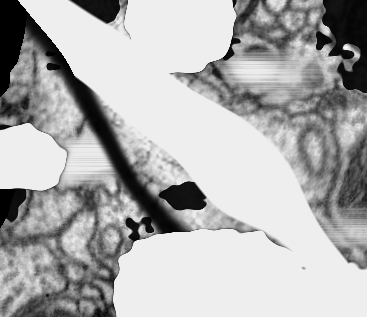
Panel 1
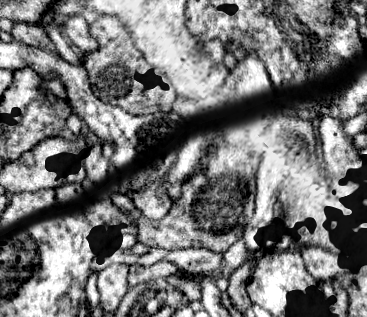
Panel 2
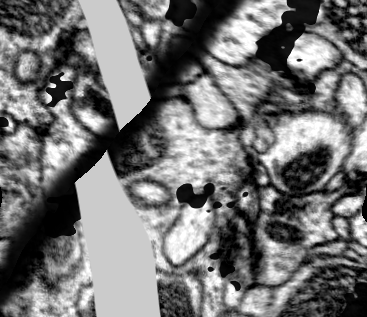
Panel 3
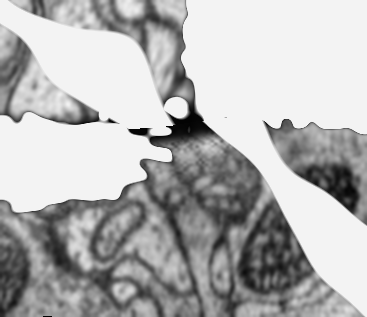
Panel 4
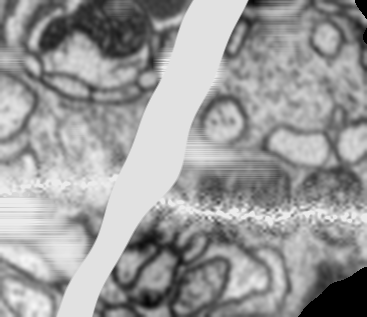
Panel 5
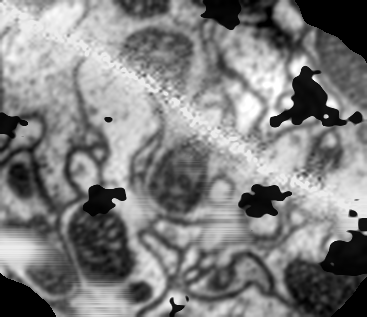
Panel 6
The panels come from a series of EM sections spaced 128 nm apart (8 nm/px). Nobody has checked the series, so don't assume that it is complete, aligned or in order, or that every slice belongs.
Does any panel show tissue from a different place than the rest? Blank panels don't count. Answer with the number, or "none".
2

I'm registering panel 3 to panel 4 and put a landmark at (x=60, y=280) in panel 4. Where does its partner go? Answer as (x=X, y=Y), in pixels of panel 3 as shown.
(x=15, y=61)

